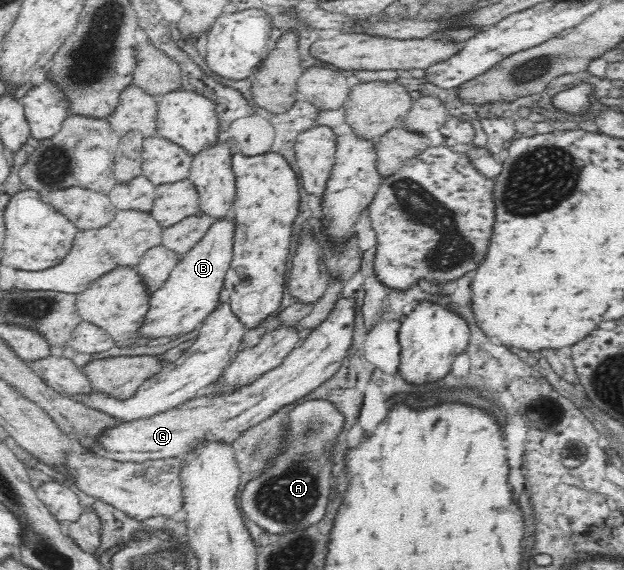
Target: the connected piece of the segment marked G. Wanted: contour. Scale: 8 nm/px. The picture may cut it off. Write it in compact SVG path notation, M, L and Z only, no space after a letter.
M343 298L335 303L334 309L329 313L320 325L316 325L312 332L306 337L301 346L294 348L290 355L287 355L282 363L268 373L256 378L248 385L242 385L232 391L219 391L213 394L206 394L201 397L188 399L186 403L180 403L176 407L162 411L152 417L146 417L134 421L116 423L106 427L97 438L99 453L105 454L108 459L116 462L146 462L149 460L160 460L174 457L183 457L197 443L203 440L222 441L228 444L233 443L246 429L254 427L256 423L264 421L270 415L274 415L278 409L285 405L294 403L297 399L308 395L319 385L328 381L334 373L340 369L346 353L352 344L352 330L354 323L354 298Z

